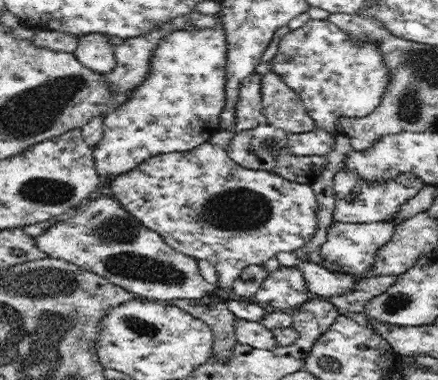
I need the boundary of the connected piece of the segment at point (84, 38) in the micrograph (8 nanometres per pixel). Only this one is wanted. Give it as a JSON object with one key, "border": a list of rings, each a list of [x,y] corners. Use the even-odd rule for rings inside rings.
{"border":[[[92,33],[76,35],[78,44],[74,55],[86,68],[92,69],[94,72],[102,75],[108,74],[116,66],[116,57],[114,56],[114,46],[109,43],[109,38],[106,34]]]}

